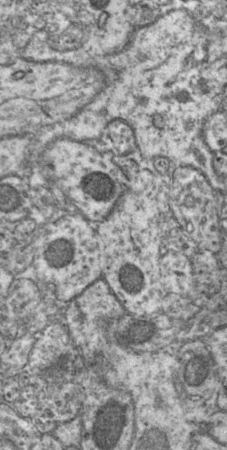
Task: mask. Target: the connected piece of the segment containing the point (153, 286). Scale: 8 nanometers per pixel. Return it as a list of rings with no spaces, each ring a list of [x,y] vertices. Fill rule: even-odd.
[[[138,149],[131,159],[138,166],[136,178],[131,181],[110,214],[96,225],[101,255],[102,278],[106,281],[126,313],[137,316],[151,316],[161,311],[165,289],[160,259],[163,255],[160,241],[160,211],[157,202],[159,177],[153,170],[153,160],[144,158]]]

